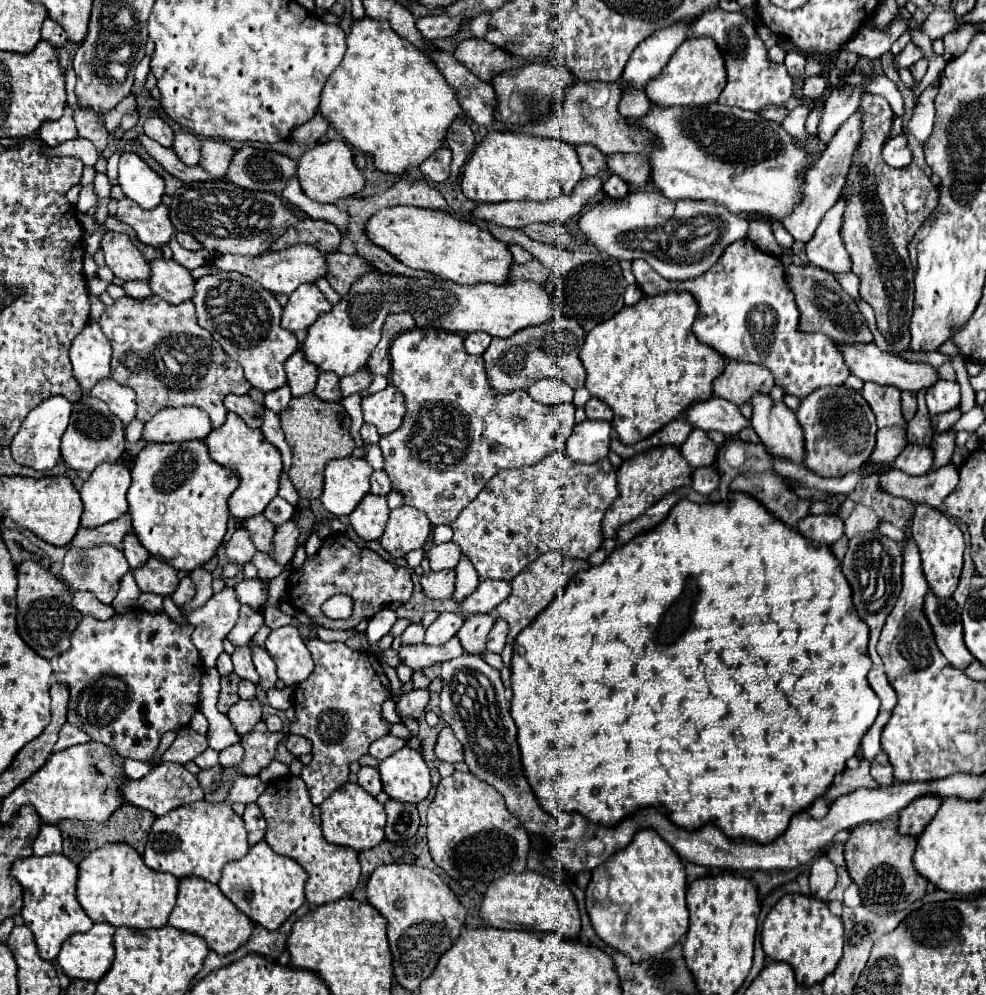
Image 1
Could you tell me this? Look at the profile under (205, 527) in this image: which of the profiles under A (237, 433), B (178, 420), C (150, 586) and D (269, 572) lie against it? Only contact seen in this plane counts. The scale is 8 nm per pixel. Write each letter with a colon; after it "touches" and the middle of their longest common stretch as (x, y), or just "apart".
A: touches (225, 468)
B: touches (176, 441)
C: touches (164, 561)
D: apart

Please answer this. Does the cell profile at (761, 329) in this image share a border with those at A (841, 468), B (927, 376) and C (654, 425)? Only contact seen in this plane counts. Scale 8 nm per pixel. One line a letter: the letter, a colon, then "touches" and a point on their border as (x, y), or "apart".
A: touches (822, 387)
B: touches (844, 360)
C: touches (694, 320)

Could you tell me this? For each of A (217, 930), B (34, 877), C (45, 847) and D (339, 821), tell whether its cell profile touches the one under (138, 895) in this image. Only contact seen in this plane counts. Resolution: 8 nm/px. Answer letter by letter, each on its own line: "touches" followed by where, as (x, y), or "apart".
A: touches (175, 902)
B: touches (77, 897)
C: apart
D: apart

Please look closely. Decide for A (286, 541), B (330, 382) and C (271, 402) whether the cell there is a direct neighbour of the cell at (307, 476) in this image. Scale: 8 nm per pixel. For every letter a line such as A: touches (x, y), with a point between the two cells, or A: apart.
A: apart
B: touches (325, 400)
C: touches (285, 408)

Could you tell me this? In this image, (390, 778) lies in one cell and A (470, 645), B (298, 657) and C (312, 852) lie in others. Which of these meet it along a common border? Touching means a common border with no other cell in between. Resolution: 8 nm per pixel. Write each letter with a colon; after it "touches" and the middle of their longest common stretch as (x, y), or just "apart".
A: apart
B: apart
C: apart

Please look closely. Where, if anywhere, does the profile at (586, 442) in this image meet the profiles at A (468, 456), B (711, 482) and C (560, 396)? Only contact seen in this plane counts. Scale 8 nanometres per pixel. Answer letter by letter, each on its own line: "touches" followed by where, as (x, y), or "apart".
A: touches (569, 437)
B: apart
C: apart

